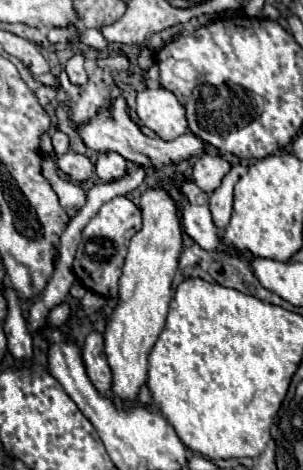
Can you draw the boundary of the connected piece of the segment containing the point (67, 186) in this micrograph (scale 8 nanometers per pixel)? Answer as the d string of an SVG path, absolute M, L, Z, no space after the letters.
M49 156L43 158L43 174L45 174L45 178L51 182L53 190L57 192L63 210L65 210L69 216L75 216L75 214L79 212L79 208L85 204L85 190L83 190L79 184L61 180L61 178L55 174L55 164L53 164L53 160L51 160Z

